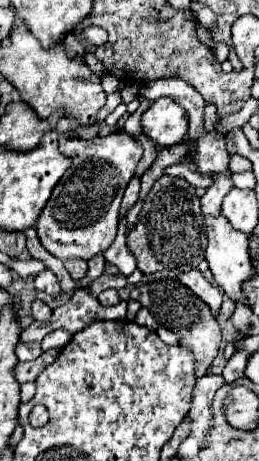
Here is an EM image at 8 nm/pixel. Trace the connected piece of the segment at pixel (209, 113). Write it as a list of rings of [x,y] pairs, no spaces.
[[[207,103],[207,105],[205,105],[203,125],[205,125],[205,129],[207,129],[207,131],[213,131],[213,129],[215,129],[215,123],[217,123],[217,109],[215,109],[215,105]]]

